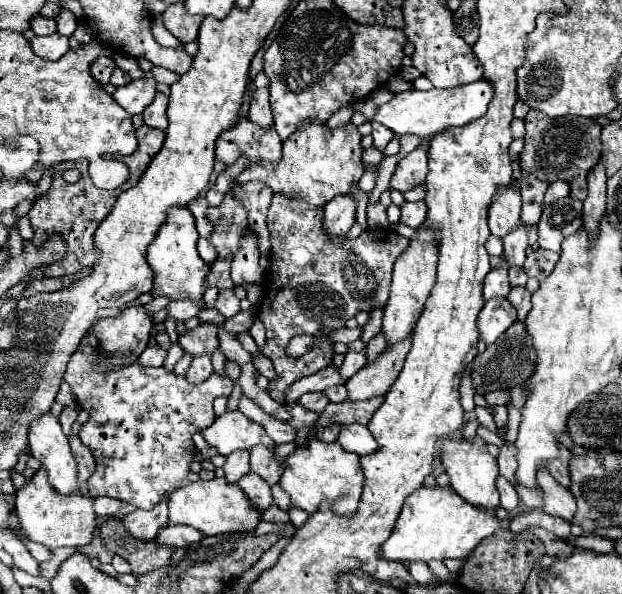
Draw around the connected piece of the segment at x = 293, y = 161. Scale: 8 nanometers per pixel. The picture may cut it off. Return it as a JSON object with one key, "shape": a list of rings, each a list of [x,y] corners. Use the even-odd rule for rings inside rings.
{"shape":[[[351,122],[345,126],[329,130],[327,124],[319,126],[301,126],[287,138],[283,144],[283,158],[276,163],[250,163],[243,174],[239,174],[237,182],[261,180],[273,192],[295,192],[295,198],[305,200],[313,206],[323,206],[337,194],[349,194],[351,182],[363,176],[363,148],[361,148],[361,134]]]}

